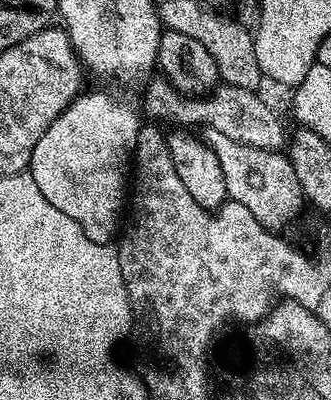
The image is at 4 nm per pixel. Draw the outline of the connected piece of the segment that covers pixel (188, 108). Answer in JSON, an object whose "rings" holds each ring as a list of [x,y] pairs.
{"rings":[[[166,78],[158,79],[152,79],[146,85],[147,97],[143,100],[142,111],[147,111],[152,121],[176,120],[179,123],[176,125],[179,126],[199,124],[198,126],[203,128],[218,130],[233,142],[241,142],[241,146],[264,148],[270,152],[278,152],[288,143],[289,132],[288,129],[283,129],[284,121],[264,107],[255,90],[223,84],[216,87],[206,98],[192,98],[178,92]]]}

